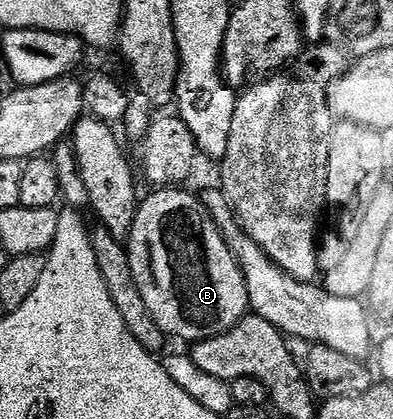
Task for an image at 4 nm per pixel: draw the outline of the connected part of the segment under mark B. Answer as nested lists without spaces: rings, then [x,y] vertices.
[[[155,189],[152,195],[142,200],[139,204],[139,212],[133,221],[133,229],[125,240],[127,256],[129,257],[129,265],[133,269],[133,281],[137,281],[137,289],[141,289],[141,297],[145,297],[145,305],[149,305],[149,313],[153,313],[153,321],[157,321],[157,325],[161,325],[164,335],[179,339],[191,339],[190,341],[198,341],[208,339],[209,337],[217,337],[226,331],[232,331],[234,327],[247,314],[251,306],[250,295],[247,292],[247,285],[243,270],[239,268],[239,262],[235,259],[226,239],[219,231],[219,227],[211,219],[211,213],[207,210],[207,204],[202,198],[199,199],[195,195],[190,195],[185,189]]]

